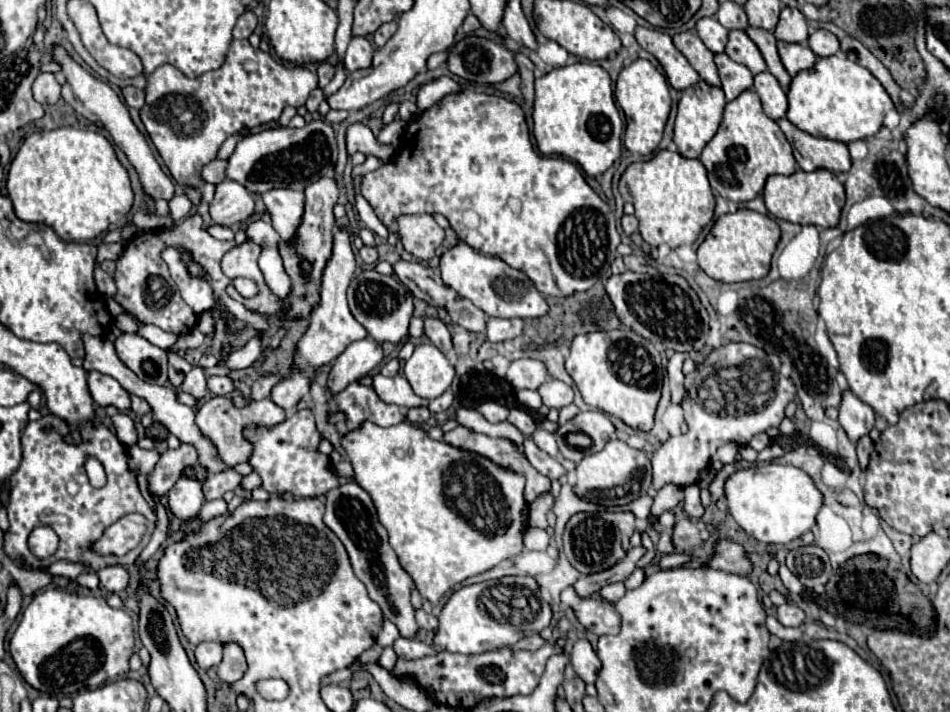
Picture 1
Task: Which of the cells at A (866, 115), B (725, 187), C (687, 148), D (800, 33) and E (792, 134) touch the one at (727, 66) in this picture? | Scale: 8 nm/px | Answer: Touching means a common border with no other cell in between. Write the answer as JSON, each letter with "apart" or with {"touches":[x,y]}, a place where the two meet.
{"A":"apart","B":{"touches":[740,93]},"C":{"touches":[724,94]},"D":"apart","E":"apart"}

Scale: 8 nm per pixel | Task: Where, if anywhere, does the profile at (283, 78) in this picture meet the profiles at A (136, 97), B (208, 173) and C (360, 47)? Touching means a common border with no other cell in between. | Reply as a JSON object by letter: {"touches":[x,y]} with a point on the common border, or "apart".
{"A":{"touches":[144,99]},"B":{"touches":[203,167]},"C":"apart"}

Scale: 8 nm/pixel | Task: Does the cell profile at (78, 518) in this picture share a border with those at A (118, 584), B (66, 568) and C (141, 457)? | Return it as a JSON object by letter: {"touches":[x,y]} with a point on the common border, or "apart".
{"A":{"touches":[113,564]},"B":{"touches":[65,559]},"C":{"touches":[127,463]}}

